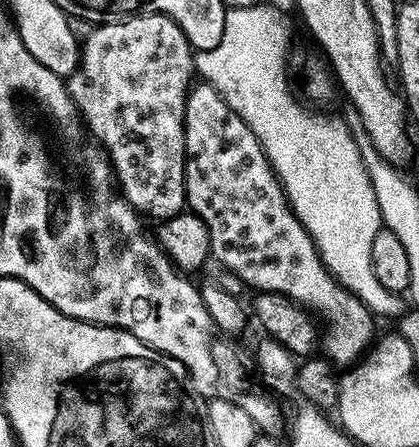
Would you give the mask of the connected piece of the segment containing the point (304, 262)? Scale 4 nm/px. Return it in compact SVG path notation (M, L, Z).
M205 80L199 83L199 86L198 83L191 85L186 95L186 205L197 218L204 220L208 228L213 261L221 269L234 273L243 287L251 286L251 291L267 290L273 294L283 294L299 306L316 312L317 317L324 323L320 334L321 353L335 367L353 367L371 349L375 341L375 315L371 314L368 307L353 292L330 274L314 238L294 215L282 181L278 179L264 148L256 140L256 132L252 132L252 128L248 128L248 124L240 120L240 116L236 116L236 112L218 95L214 86Z

